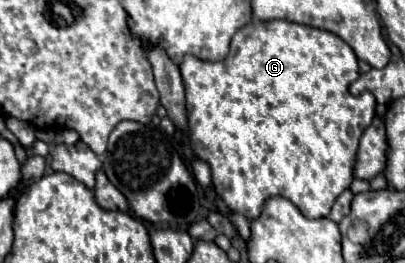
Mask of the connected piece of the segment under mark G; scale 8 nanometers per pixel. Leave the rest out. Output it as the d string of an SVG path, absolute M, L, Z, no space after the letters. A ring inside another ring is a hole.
M253 20L253 24L247 24L243 28L243 34L233 36L233 50L231 54L221 60L221 62L203 62L195 56L185 56L181 64L181 76L185 84L185 94L187 94L187 112L189 112L189 136L191 136L191 148L195 154L209 162L211 172L213 172L213 184L215 192L223 198L223 202L233 210L243 214L249 222L259 218L263 204L271 196L283 196L291 200L303 216L307 218L325 218L329 216L329 210L337 196L347 190L353 182L353 168L355 168L355 154L357 154L357 144L363 134L363 130L371 124L375 116L375 102L371 92L363 92L359 96L349 94L349 84L359 78L359 66L357 66L357 56L351 50L347 42L343 42L337 34L289 20L273 20L273 22L259 22Z

